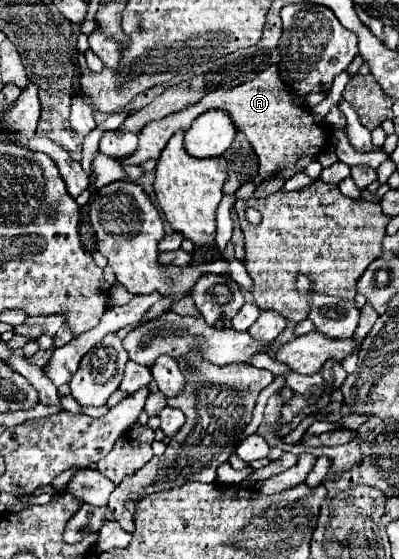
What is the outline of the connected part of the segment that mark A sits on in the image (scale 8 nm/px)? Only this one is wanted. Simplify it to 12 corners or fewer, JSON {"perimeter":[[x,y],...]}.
{"perimeter":[[278,68],[208,92],[148,124],[120,162],[158,160],[170,136],[226,110],[260,158],[260,176],[316,156],[326,130],[294,102]]}

